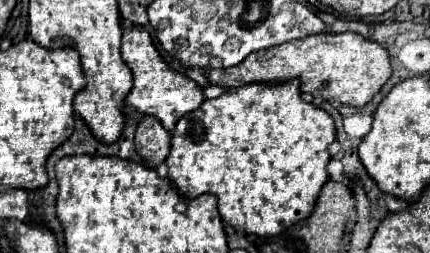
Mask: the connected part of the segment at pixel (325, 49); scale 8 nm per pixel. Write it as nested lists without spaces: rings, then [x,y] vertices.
[[[326,32],[254,52],[246,60],[242,60],[242,64],[224,70],[206,70],[206,76],[210,84],[218,84],[226,90],[240,88],[252,82],[284,82],[300,78],[302,80],[300,90],[312,94],[314,98],[318,96],[328,102],[338,102],[352,108],[364,108],[388,82],[388,78],[392,76],[392,66],[390,66],[390,54],[382,44],[372,42],[354,32],[344,32],[344,34]]]

